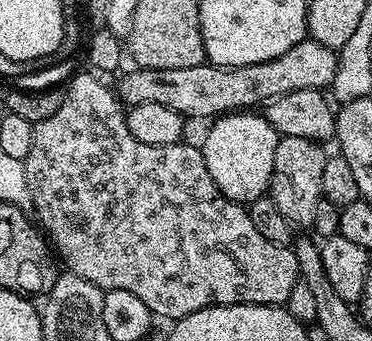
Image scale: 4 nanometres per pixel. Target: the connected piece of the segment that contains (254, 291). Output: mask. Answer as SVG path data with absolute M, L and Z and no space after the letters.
M90 74L73 76L71 84L66 84L61 109L57 109L53 117L45 117L45 121L34 124L33 145L29 148L29 157L23 160L25 177L29 181L34 218L45 232L62 266L72 271L77 277L85 277L85 281L97 285L104 292L125 289L125 293L133 293L133 297L141 297L141 301L145 301L145 305L151 310L152 316L159 318L160 315L168 321L184 319L189 317L189 313L197 313L206 307L224 307L238 303L260 303L266 307L286 304L293 285L300 278L294 250L290 246L282 247L273 241L265 241L257 225L253 225L250 210L244 204L234 203L229 197L225 197L225 193L221 193L221 189L213 185L213 177L209 177L209 169L205 169L202 146L195 144L194 147L193 144L187 143L188 141L169 145L145 145L145 141L137 141L137 137L129 133L127 113L118 94L112 88L110 91L99 80L102 78L98 74Z

